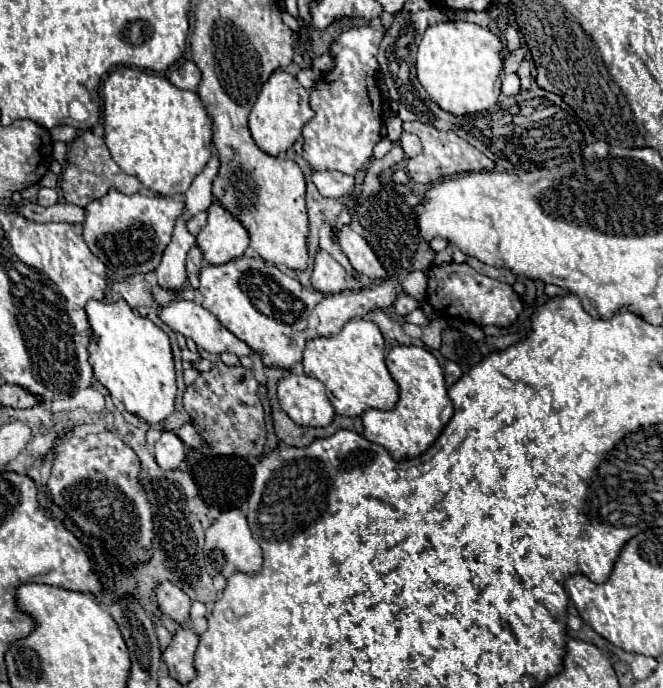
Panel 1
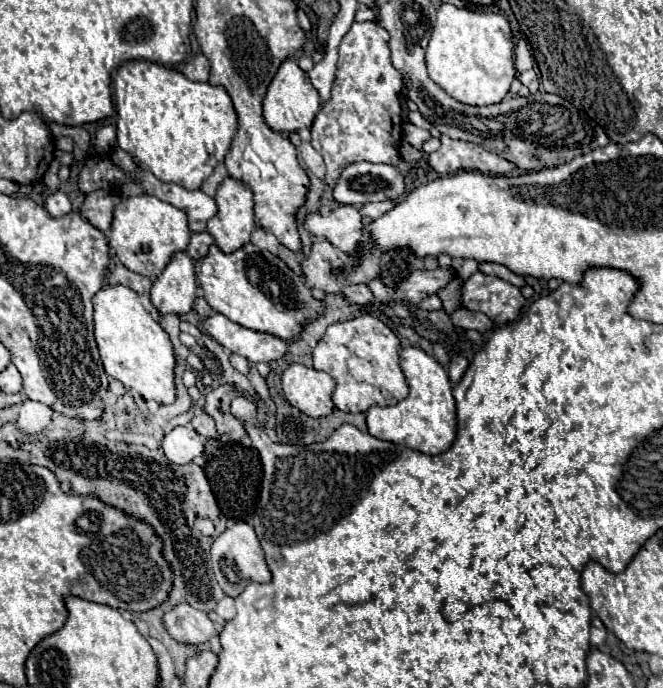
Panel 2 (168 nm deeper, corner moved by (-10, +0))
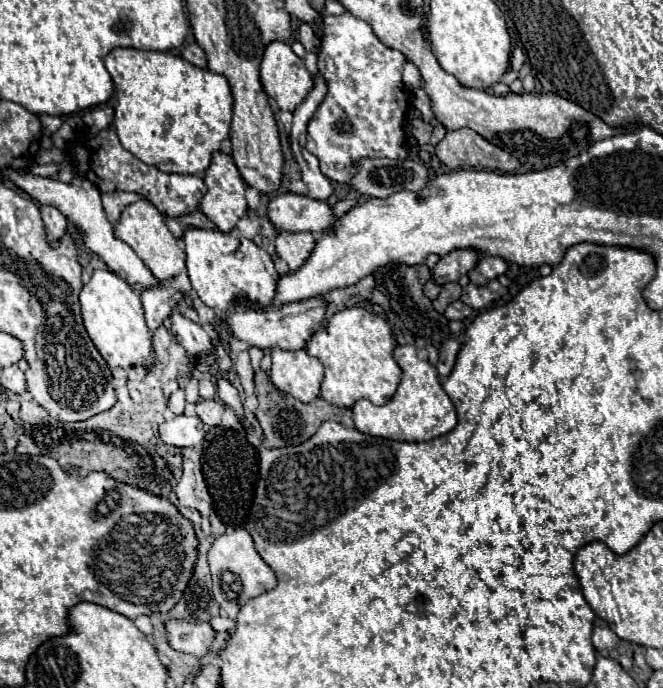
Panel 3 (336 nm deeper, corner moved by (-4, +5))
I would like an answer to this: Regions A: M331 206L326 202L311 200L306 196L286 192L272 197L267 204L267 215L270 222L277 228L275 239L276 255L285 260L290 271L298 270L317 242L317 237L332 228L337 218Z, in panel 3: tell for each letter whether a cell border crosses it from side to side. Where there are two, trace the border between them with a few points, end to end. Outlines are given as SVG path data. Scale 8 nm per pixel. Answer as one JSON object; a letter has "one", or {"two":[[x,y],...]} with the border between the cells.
{"A":{"two":[[278,231],[310,231],[316,237]]}}

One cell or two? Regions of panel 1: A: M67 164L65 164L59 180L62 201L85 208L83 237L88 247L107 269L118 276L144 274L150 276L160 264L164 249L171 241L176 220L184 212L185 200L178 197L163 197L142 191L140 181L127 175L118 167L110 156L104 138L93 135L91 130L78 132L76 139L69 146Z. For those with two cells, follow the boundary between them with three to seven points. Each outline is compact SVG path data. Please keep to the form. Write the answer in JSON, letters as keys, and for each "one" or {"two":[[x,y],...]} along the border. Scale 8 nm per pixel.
{"A":{"two":[[141,191],[126,194],[119,190],[111,189],[84,207]]}}

